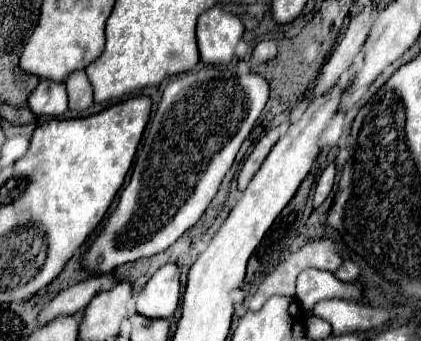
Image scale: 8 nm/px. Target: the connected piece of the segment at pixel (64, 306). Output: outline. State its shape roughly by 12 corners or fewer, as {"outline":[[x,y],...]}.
{"outline":[[90,277],[60,291],[38,315],[38,325],[80,313],[94,295],[114,285]]}

